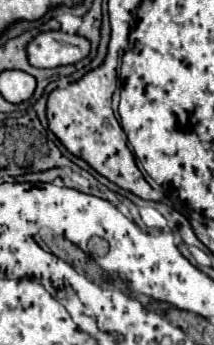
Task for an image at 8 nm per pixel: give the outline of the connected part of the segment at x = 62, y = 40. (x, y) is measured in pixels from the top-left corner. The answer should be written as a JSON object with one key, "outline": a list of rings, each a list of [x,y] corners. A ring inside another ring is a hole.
{"outline":[[[47,30],[37,34],[25,48],[27,60],[35,68],[57,68],[75,64],[89,54],[89,42],[79,34]]]}

